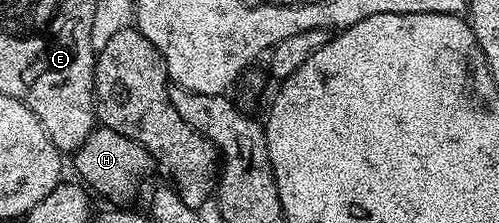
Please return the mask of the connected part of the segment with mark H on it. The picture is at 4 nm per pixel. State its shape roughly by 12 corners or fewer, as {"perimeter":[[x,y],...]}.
{"perimeter":[[95,129],[74,151],[78,177],[111,204],[138,192],[151,153]]}

